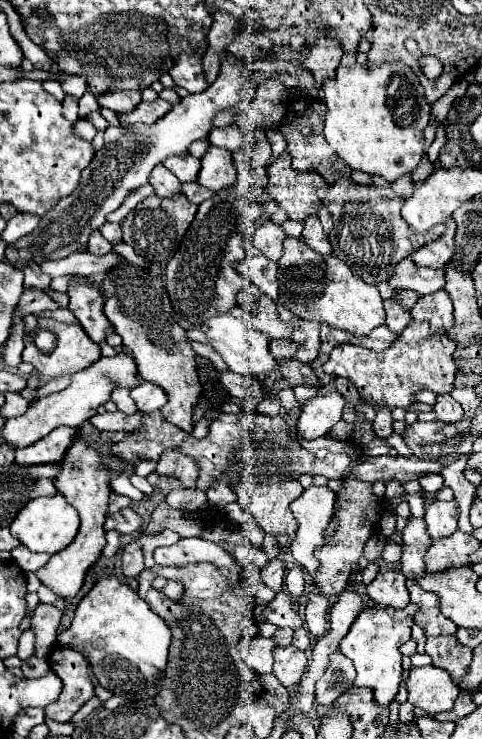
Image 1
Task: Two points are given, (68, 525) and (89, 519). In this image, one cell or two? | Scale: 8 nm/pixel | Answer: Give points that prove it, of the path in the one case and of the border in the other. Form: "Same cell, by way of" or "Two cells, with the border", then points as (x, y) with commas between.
Two cells, with the border (51, 556), (66, 550), (66, 547), (70, 546), (70, 543), (76, 538), (80, 526), (78, 512), (59, 492)

